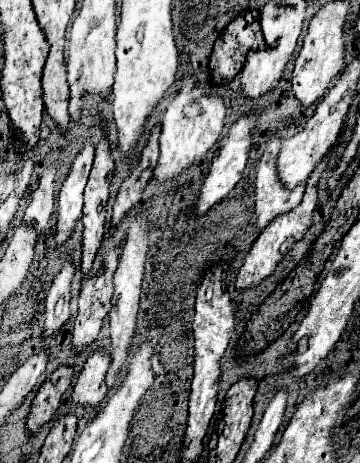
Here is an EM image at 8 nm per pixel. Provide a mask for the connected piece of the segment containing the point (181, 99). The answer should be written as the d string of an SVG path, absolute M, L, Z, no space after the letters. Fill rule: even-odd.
M193 74L183 76L181 90L173 98L171 106L167 108L161 120L161 136L159 136L161 156L153 170L153 178L157 182L177 182L177 178L185 170L189 170L191 166L203 164L207 152L217 144L221 136L221 130L225 126L225 112L227 110L221 96L217 94L205 96L203 90L197 86Z

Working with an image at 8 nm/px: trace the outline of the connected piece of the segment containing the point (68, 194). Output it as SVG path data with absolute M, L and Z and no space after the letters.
M89 140L83 142L83 150L75 158L69 176L61 186L59 208L57 208L57 234L55 234L57 248L69 242L77 220L83 216L83 188L91 172L93 152L95 152L95 146Z

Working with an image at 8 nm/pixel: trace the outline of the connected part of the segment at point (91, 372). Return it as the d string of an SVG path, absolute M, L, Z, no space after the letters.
M93 352L77 378L77 384L71 392L71 400L83 408L97 408L107 396L105 388L107 368L109 368L109 354Z

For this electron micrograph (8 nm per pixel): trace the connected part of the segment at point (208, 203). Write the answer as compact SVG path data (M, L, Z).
M245 116L241 120L237 120L229 134L219 142L219 150L217 150L217 158L211 160L211 166L209 166L209 172L203 180L203 186L199 188L199 196L197 196L197 202L195 202L195 208L193 208L193 214L195 216L203 216L215 202L223 200L233 188L235 184L241 180L241 172L247 164L247 158L249 158L249 150L251 150L251 132L253 132L253 126L255 126L255 116Z

